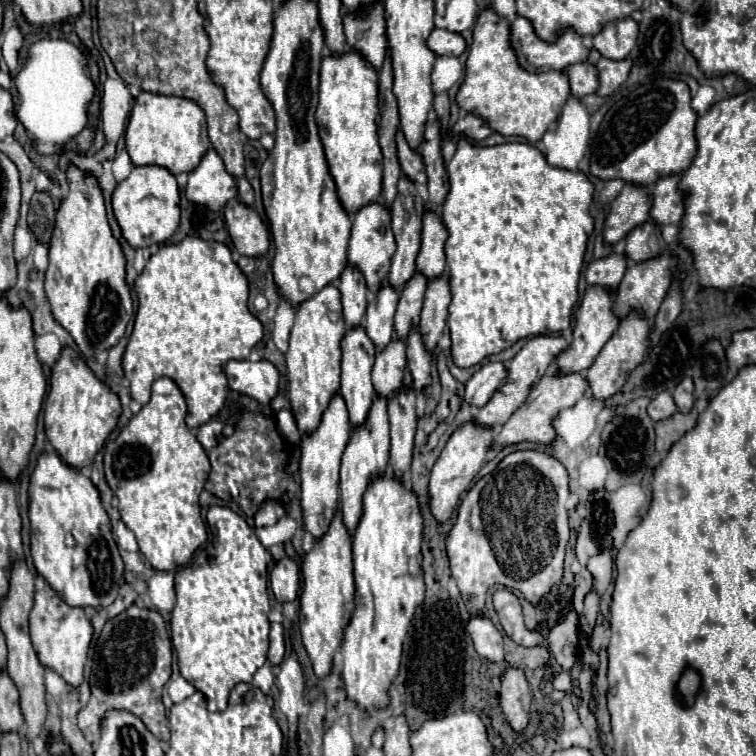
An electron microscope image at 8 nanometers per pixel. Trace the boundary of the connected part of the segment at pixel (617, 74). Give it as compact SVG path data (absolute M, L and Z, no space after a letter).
M600 58L596 64L598 70L598 96L610 96L614 90L618 90L618 86L628 78L630 72L630 58L622 60L622 62L610 62L608 58Z

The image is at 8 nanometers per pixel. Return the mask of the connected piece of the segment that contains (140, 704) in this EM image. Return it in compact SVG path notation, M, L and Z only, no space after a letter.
M130 606L122 614L110 618L96 642L94 666L90 676L92 698L84 710L78 712L78 728L84 738L98 742L98 724L106 710L128 710L136 714L146 728L158 738L168 740L170 730L166 722L166 708L162 704L162 688L172 674L172 644L166 632L164 618L156 610Z

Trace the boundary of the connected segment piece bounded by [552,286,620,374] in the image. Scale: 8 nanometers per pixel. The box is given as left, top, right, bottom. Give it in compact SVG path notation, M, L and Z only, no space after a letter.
M588 286L580 308L576 310L576 326L572 330L572 342L570 346L560 352L554 358L554 370L552 374L582 374L582 370L588 370L598 352L604 348L604 344L612 338L612 334L618 330L618 318L614 318L614 314L610 314L610 302L612 302L614 294L610 290L602 290L600 286Z

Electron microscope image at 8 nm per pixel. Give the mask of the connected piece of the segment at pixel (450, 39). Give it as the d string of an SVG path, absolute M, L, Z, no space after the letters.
M436 28L428 38L428 48L436 56L460 56L466 50L466 42L460 34Z

